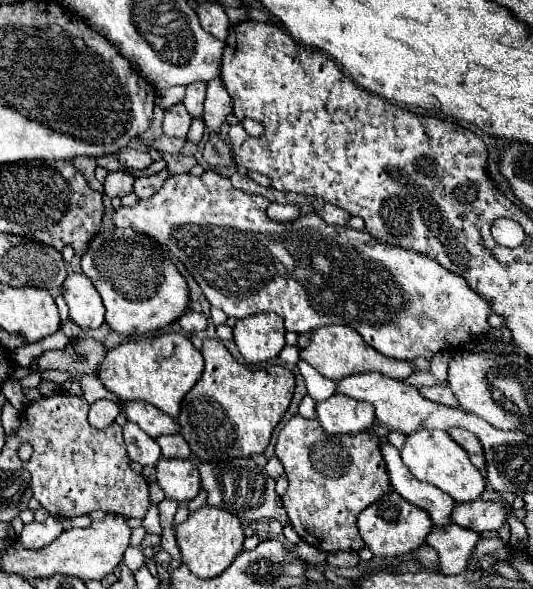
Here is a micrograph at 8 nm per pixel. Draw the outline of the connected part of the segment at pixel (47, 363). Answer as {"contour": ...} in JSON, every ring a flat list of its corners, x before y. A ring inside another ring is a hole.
{"contour":[[81,337,77,339,77,343,69,343,67,349,63,351,45,351,39,357,39,367,43,371,47,369,63,369,63,371,71,371,75,375,83,375,83,373,93,373,99,363,103,361,105,355,105,347,91,339,91,337]]}

